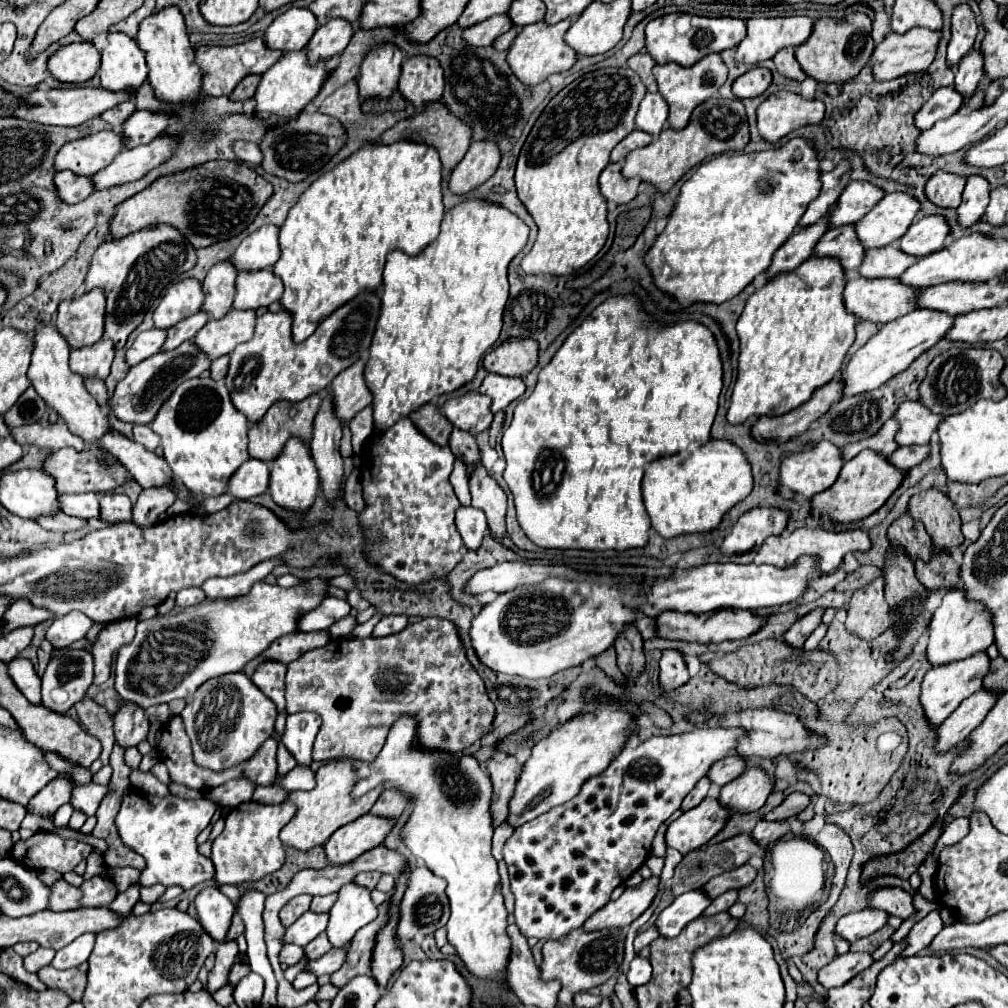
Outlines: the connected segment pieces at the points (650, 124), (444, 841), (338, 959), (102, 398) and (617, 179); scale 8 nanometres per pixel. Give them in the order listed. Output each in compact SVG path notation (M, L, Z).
M647 94L639 106L635 122L639 130L651 136L659 136L659 132L667 122L667 116L669 116L669 106L665 98L661 94Z
M401 716L387 736L387 742L379 756L371 762L371 776L361 778L353 796L363 796L367 790L385 784L385 788L399 788L401 792L413 798L413 814L403 826L403 844L409 852L425 862L425 866L447 880L447 898L451 904L451 918L447 922L447 940L455 948L463 966L481 980L497 980L507 986L507 962L511 956L511 938L507 936L507 910L501 894L501 880L497 872L497 862L491 856L491 814L489 814L489 798L491 798L491 782L489 776L481 770L473 756L455 758L449 752L427 752L415 746L415 718Z
M333 948L333 950L329 950L325 956L321 956L321 958L317 958L317 960L307 962L305 972L311 972L311 974L315 974L315 976L333 974L335 970L339 970L339 968L341 968L345 952L347 952L347 948L341 948L341 950Z
M87 378L87 380L85 380L85 386L87 386L89 394L91 394L101 406L107 406L107 388L105 388L103 380L99 380L99 378Z
M609 164L599 178L601 194L611 204L629 204L637 196L637 188L641 184L641 178L623 178L621 176L621 164Z

